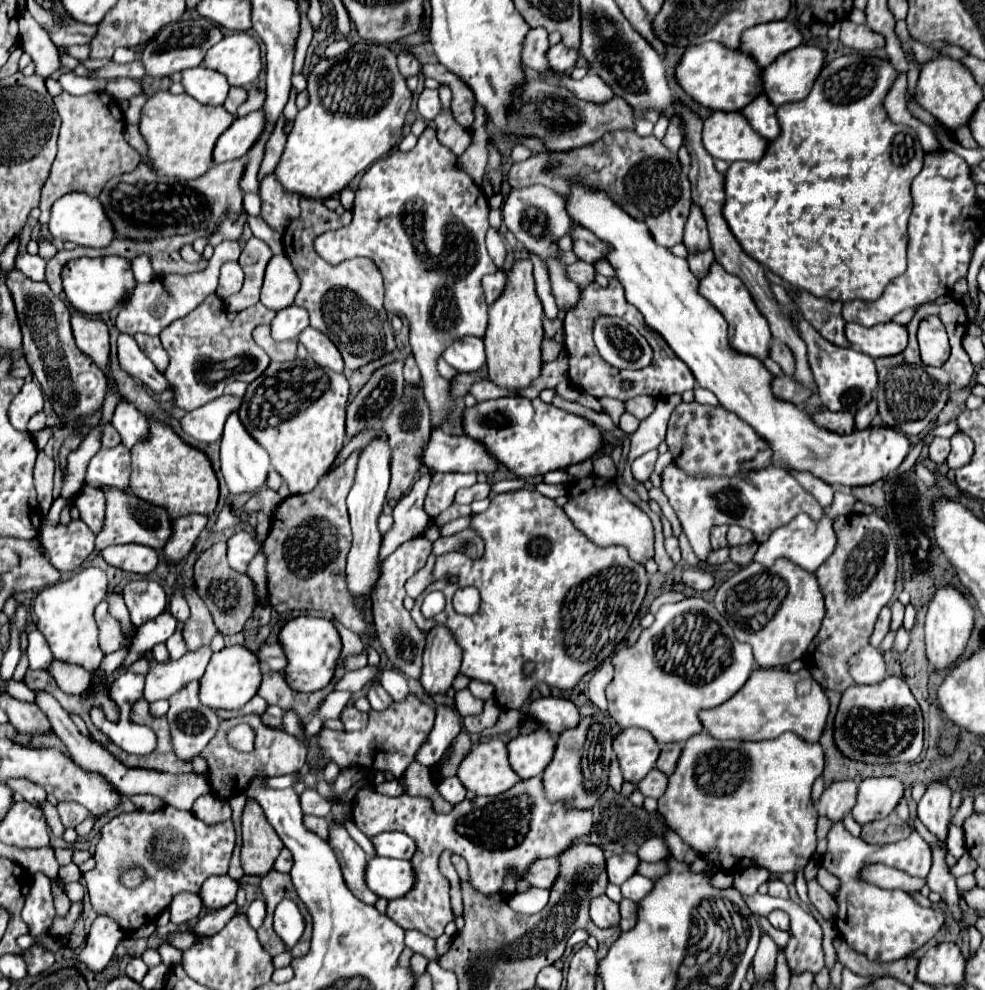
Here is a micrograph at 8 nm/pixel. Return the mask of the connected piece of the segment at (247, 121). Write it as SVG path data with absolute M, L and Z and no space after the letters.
M255 110L243 118L235 118L231 128L223 132L223 136L215 144L215 162L219 164L245 156L255 144L255 140L259 140L259 136L263 134L263 124L267 124L265 120L267 118L263 116L263 110Z

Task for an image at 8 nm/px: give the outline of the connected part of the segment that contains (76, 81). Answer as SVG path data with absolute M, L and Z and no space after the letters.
M73 70L63 72L63 74L59 76L59 84L61 84L63 90L69 92L69 94L99 92L99 90L105 90L107 82L109 82L107 78L83 78L83 76L77 76Z

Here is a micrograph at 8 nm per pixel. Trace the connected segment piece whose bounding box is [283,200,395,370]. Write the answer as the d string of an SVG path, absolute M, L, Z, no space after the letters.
M301 200L301 216L287 226L283 234L283 244L285 244L285 254L289 256L301 280L295 304L309 312L311 326L315 330L331 338L331 342L339 348L345 366L349 370L357 370L367 362L379 358L381 354L391 352L395 348L395 340L393 340L393 328L383 308L385 290L377 264L369 258L353 258L333 266L327 264L313 250L313 240L319 234L323 234L325 230L341 228L349 222L351 222L351 212L337 216L321 200Z

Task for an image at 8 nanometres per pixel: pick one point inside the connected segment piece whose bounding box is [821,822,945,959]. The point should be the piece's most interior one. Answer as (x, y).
(877, 922)

